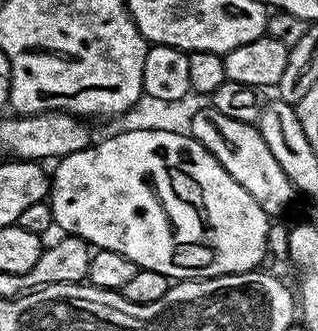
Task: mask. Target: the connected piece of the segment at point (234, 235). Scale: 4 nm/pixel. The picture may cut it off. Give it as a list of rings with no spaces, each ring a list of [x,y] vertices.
[[[132,128],[129,132],[120,132],[117,136],[108,136],[105,140],[89,143],[88,147],[78,150],[69,156],[59,157],[56,173],[53,171],[50,176],[50,205],[52,209],[52,219],[55,227],[61,228],[61,233],[69,236],[79,236],[81,240],[87,242],[93,249],[114,250],[130,262],[134,262],[137,269],[145,268],[154,270],[158,274],[167,276],[169,281],[179,282],[182,280],[205,280],[211,276],[225,276],[235,272],[250,272],[261,267],[260,259],[264,256],[264,251],[268,248],[268,223],[270,217],[268,213],[250,198],[250,194],[206,150],[199,144],[191,134],[184,136],[180,132],[167,132],[164,128]]]

